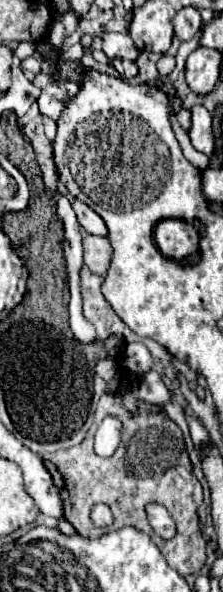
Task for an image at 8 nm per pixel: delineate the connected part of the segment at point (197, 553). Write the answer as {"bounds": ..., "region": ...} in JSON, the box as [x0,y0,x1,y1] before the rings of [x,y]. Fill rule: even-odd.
{"bounds":[43,394,205,576],"region":[[[103,394],[95,411],[95,422],[89,428],[85,440],[73,448],[47,452],[43,454],[43,462],[53,476],[55,486],[61,492],[65,518],[73,524],[73,528],[85,538],[97,538],[121,526],[135,526],[151,536],[167,564],[177,570],[181,576],[199,574],[205,564],[205,540],[199,532],[197,506],[203,500],[203,490],[199,480],[191,472],[191,462],[185,452],[183,434],[177,424],[159,410],[155,404],[143,404],[137,416],[131,416],[121,408],[121,398]],[[105,416],[117,416],[123,424],[121,444],[111,458],[101,460],[93,450],[93,436]],[[147,502],[163,504],[177,524],[177,536],[171,540],[161,540],[149,526],[143,506]],[[95,504],[107,504],[113,512],[113,524],[105,528],[97,528],[91,522],[91,508]]]}

